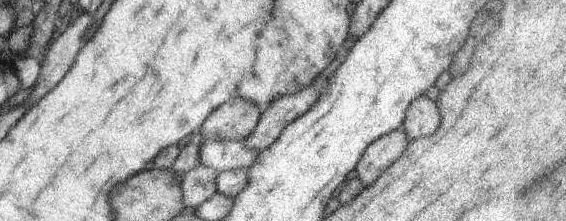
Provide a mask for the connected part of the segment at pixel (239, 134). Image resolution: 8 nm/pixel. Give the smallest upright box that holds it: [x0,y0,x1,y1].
[197,97,261,141]

